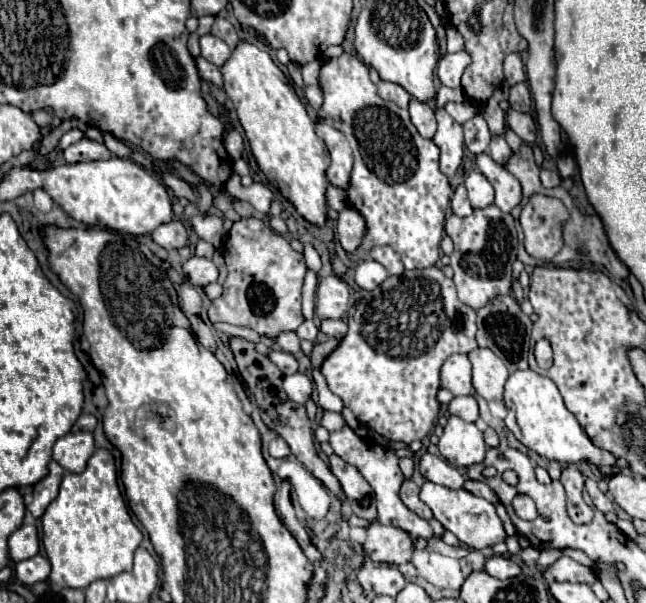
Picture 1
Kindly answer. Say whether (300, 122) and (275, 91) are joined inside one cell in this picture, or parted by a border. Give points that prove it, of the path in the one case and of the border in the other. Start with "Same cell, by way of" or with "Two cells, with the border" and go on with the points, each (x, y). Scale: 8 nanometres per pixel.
Same cell, by way of (289, 94)

